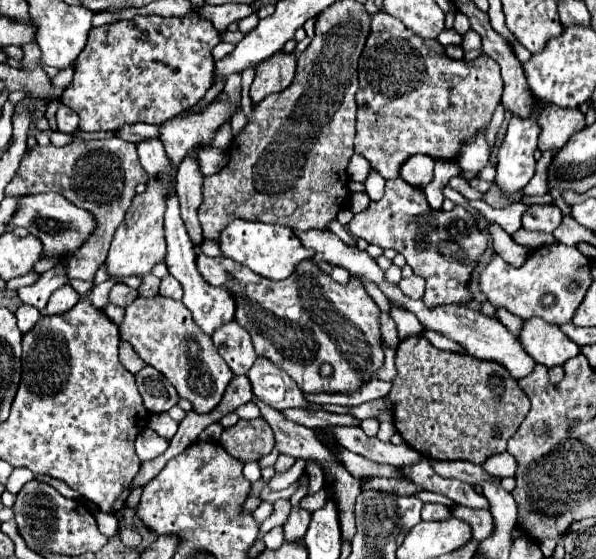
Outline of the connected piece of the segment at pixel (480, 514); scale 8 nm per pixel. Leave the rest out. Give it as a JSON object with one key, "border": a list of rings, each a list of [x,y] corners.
{"border":[[[453,505],[451,515],[465,521],[471,527],[475,541],[483,541],[487,539],[487,535],[491,535],[493,519],[491,519],[489,509],[469,509],[463,505]]]}

